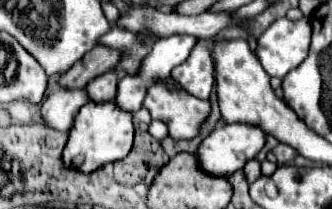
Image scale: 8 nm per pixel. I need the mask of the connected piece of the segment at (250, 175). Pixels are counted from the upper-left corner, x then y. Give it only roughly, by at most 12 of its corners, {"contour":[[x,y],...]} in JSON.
{"contour":[[252,159],[244,167],[249,183],[261,176],[261,162]]}

